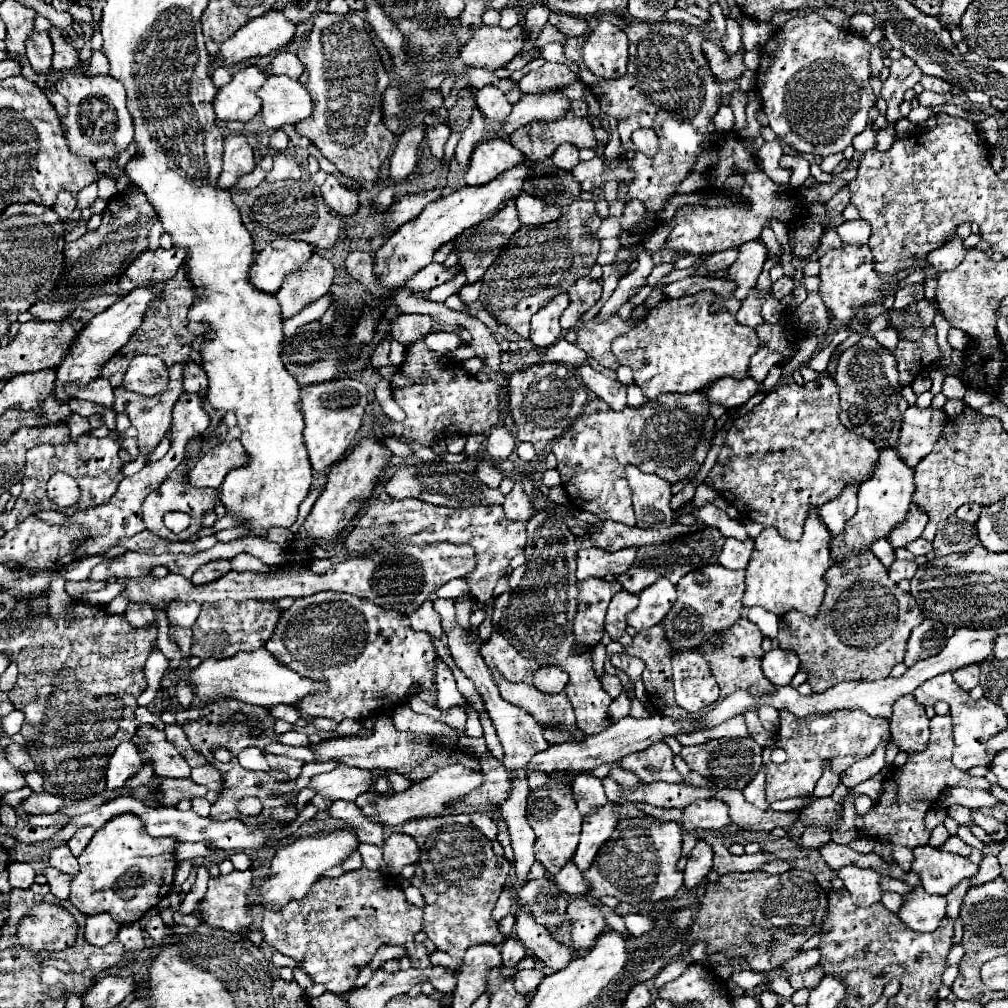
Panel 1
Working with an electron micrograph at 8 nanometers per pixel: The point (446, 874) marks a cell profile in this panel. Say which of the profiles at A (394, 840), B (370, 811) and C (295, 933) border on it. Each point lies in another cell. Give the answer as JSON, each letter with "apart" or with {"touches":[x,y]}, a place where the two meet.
{"A":{"touches":[416,843]},"B":{"touches":[426,817]},"C":{"touches":[422,918]}}

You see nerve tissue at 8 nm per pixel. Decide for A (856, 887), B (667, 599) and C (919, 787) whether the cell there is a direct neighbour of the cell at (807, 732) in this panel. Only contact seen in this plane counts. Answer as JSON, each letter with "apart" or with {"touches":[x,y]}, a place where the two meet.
{"A":"apart","B":"apart","C":"apart"}

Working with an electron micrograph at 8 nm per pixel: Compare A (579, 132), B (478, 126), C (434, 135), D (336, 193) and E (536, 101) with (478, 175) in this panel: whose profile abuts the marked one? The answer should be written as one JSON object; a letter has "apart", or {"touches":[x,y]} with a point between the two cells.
{"A":{"touches":[518,149]},"B":{"touches":[472,152]},"C":"apart","D":"apart","E":{"touches":[501,137]}}

